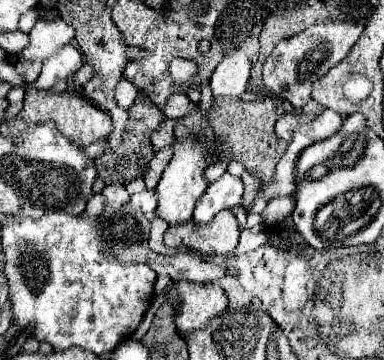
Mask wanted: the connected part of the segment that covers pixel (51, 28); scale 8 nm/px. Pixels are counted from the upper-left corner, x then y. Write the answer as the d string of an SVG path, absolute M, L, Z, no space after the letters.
M63 19L55 21L37 21L35 27L29 33L31 43L21 53L29 61L43 61L63 45L73 43L75 31L71 25L67 25Z

